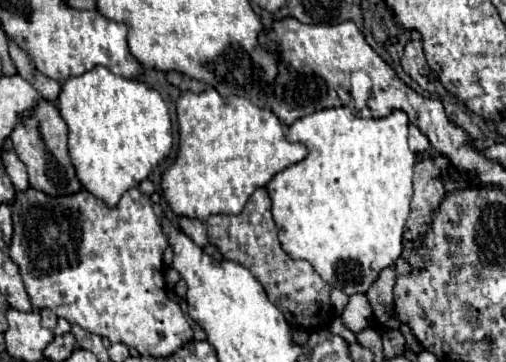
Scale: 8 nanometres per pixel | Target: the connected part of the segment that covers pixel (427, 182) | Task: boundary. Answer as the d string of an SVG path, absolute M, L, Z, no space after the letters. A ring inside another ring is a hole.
M436 155L436 163L416 163L414 167L414 197L412 197L412 209L410 219L406 223L404 239L414 241L420 233L428 229L430 213L444 199L444 187L440 187L440 171L448 171L450 163L446 157Z

